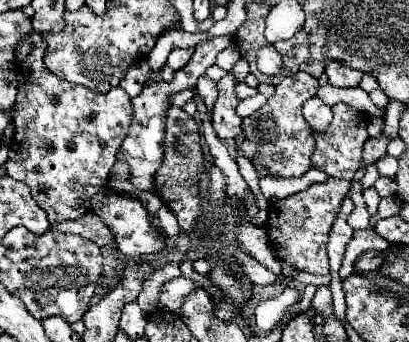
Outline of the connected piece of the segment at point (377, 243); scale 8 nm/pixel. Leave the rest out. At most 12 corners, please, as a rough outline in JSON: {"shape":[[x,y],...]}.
{"shape":[[373,229],[355,231],[339,270],[341,279],[352,274],[355,259],[367,251],[385,251],[389,243]]}

